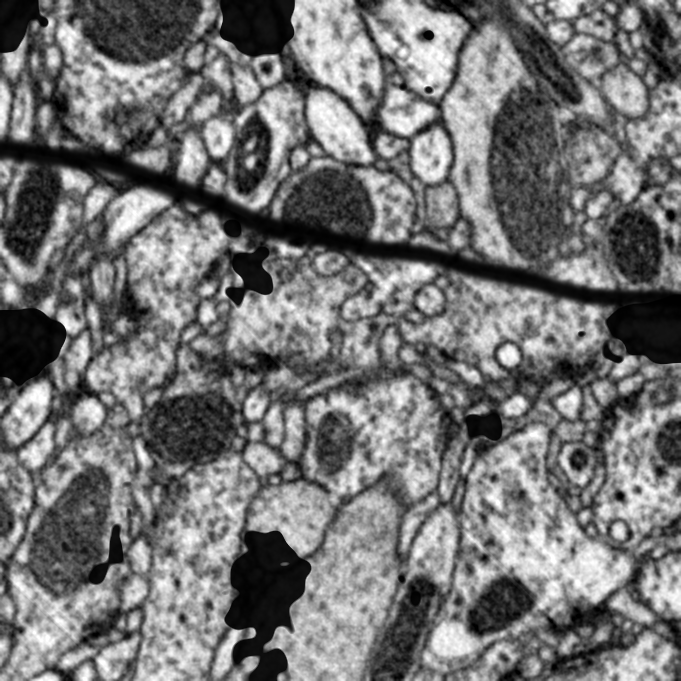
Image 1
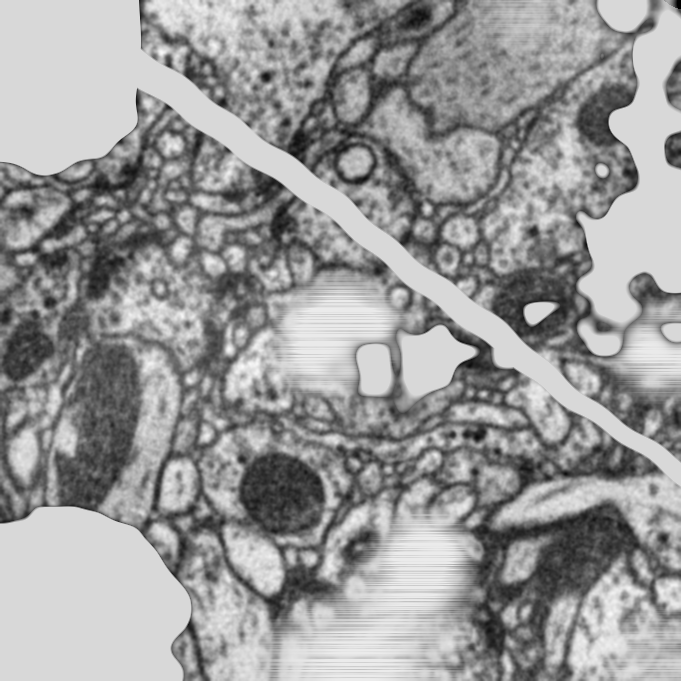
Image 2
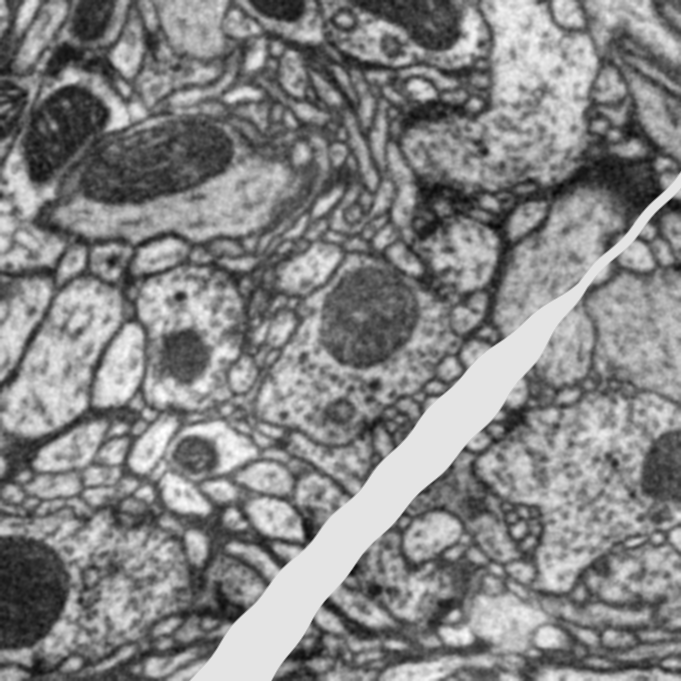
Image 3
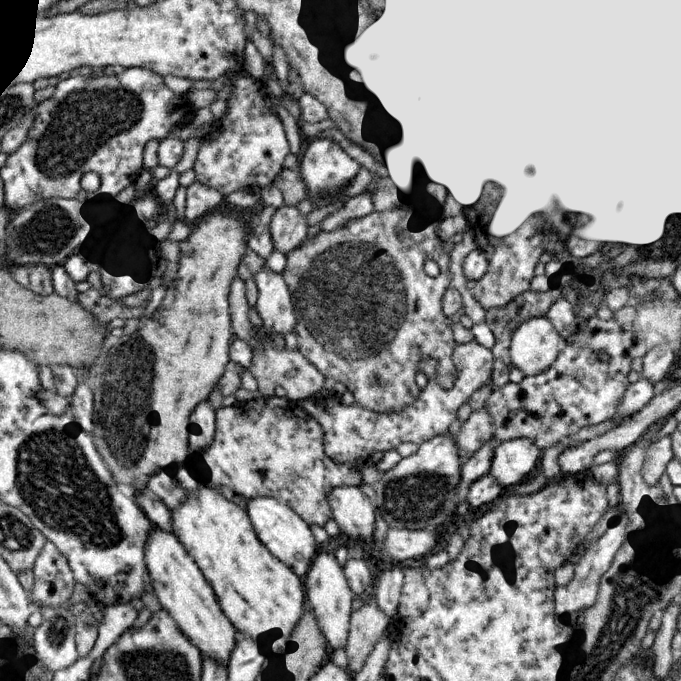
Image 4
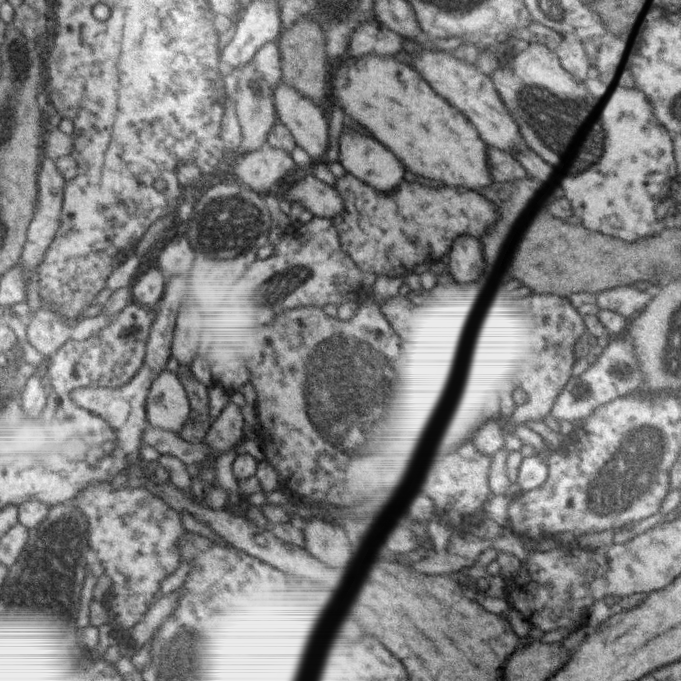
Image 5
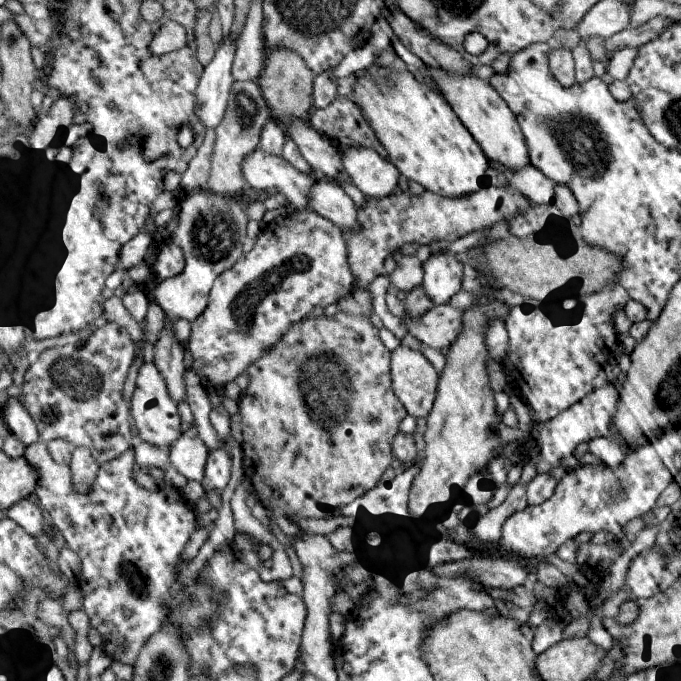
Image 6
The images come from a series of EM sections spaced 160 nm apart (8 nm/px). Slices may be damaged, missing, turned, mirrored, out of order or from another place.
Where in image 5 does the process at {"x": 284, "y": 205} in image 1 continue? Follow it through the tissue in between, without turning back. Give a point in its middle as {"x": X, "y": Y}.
{"x": 386, "y": 233}

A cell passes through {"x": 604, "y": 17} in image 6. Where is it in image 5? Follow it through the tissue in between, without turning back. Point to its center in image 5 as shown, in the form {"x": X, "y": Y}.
{"x": 547, "y": 0}

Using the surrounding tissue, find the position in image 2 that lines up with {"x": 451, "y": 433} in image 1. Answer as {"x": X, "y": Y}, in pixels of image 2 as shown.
{"x": 274, "y": 208}

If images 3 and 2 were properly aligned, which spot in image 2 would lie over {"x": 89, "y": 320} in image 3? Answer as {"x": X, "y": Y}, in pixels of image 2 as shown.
{"x": 201, "y": 548}

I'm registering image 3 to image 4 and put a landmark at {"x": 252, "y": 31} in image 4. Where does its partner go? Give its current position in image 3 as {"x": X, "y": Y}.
{"x": 573, "y": 119}

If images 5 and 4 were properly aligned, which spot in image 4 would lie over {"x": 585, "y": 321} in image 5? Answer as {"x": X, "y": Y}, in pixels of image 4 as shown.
{"x": 82, "y": 279}

